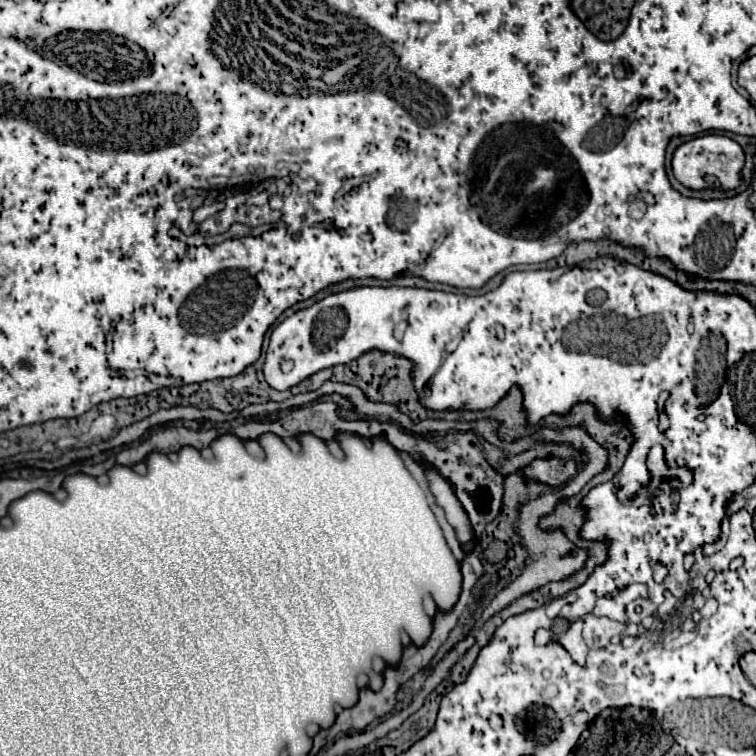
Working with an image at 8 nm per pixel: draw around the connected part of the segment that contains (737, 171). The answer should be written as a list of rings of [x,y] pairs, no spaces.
[[[719,134],[693,138],[681,144],[673,154],[673,174],[683,186],[691,190],[703,190],[705,182],[717,182],[717,186],[723,186],[723,190],[733,190],[743,180],[743,174],[741,174],[743,164],[745,164],[743,148],[735,140]]]

